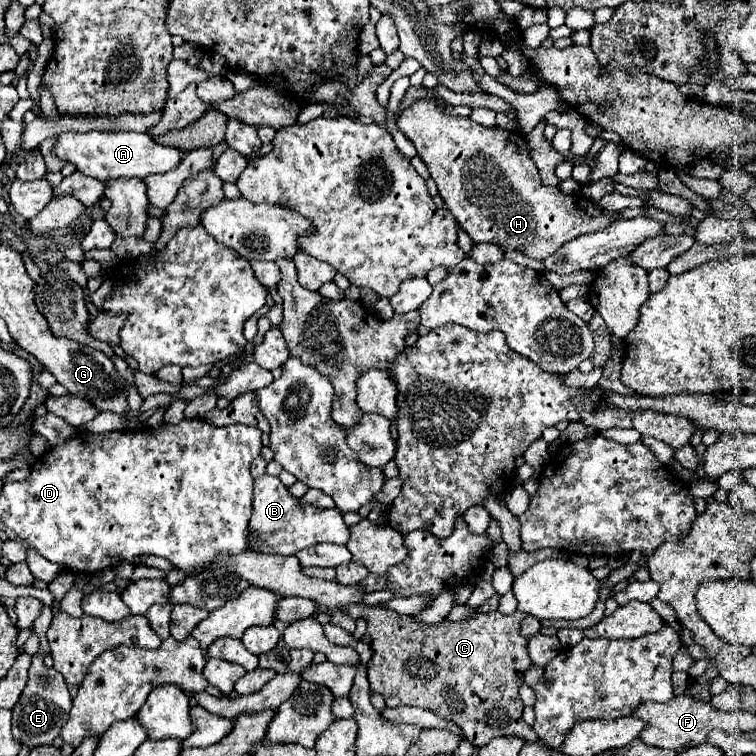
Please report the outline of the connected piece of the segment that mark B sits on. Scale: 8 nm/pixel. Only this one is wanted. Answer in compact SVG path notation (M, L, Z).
M262 475L254 479L254 513L250 519L250 529L254 529L260 535L258 547L252 549L278 555L294 555L300 549L318 543L346 545L350 539L350 527L344 523L342 513L336 511L336 507L332 509L320 509L314 505L300 507L298 499L294 499L282 485L282 481L272 475Z

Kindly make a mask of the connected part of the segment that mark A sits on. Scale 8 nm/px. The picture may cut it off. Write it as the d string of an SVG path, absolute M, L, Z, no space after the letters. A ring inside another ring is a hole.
M66 131L56 137L52 153L76 167L76 171L94 177L98 181L108 181L116 177L138 177L142 179L144 175L150 173L164 173L180 161L184 155L182 151L176 151L174 147L164 147L156 143L150 135L146 133L108 133L108 131L86 131L86 133L74 133Z

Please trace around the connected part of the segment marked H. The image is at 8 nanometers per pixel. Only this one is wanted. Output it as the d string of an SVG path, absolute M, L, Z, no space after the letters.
M416 99L410 107L402 109L398 127L418 149L418 155L438 185L438 193L444 199L446 209L456 217L456 223L472 237L474 243L496 243L502 249L516 249L532 259L546 259L570 239L604 229L614 221L614 213L602 211L586 197L564 195L558 187L542 185L538 169L528 155L526 139L518 131L484 127L474 123L470 117L446 115L432 99Z

